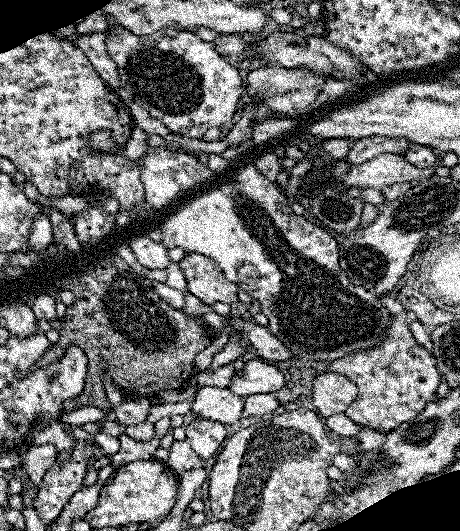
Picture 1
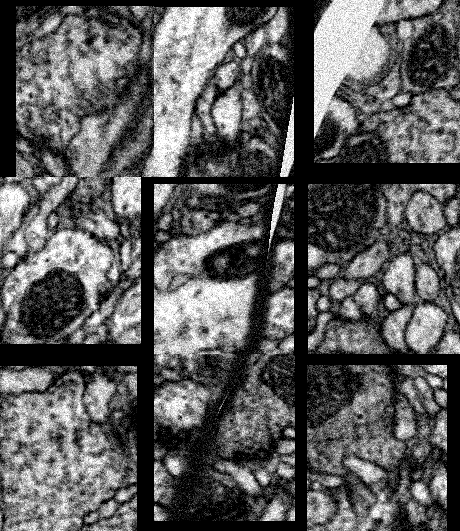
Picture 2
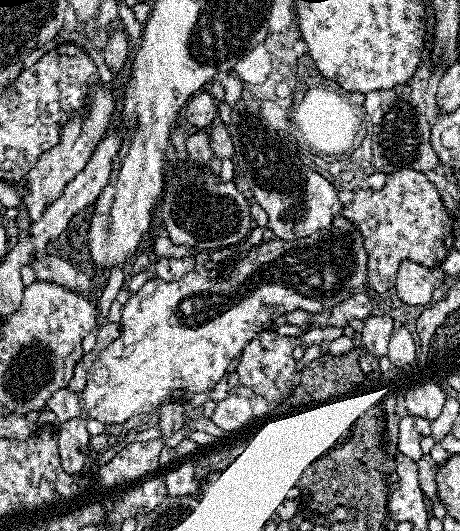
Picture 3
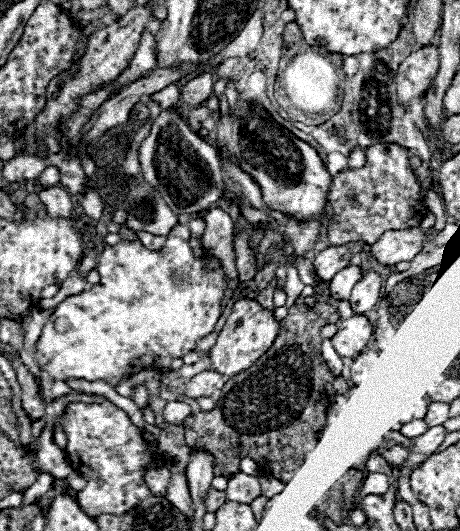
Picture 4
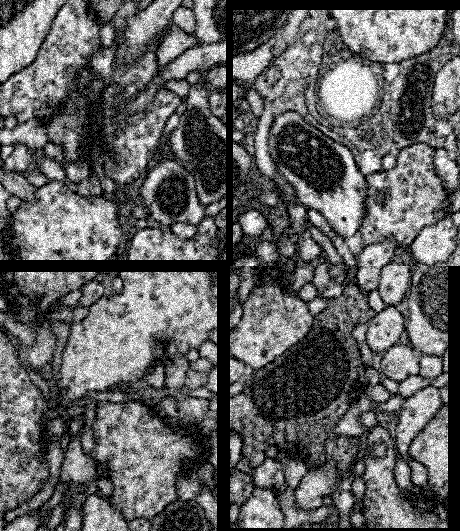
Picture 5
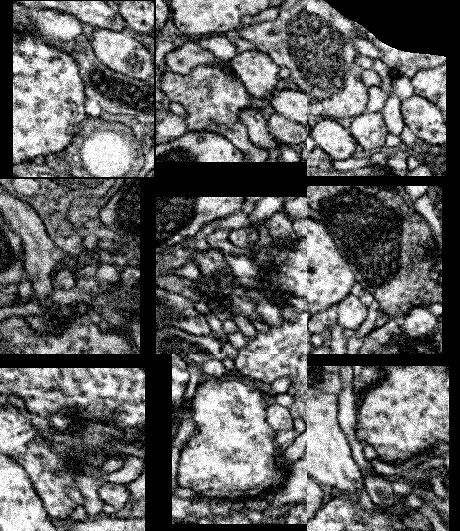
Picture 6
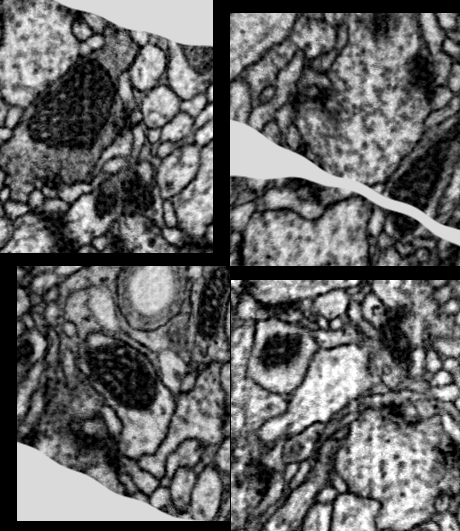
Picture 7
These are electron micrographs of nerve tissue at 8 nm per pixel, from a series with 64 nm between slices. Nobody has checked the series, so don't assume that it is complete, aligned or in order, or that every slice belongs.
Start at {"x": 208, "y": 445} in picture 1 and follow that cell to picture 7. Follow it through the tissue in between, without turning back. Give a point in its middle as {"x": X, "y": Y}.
{"x": 161, "y": 106}

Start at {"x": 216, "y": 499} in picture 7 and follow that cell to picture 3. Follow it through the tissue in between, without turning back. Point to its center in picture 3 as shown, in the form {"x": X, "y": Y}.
{"x": 401, "y": 350}

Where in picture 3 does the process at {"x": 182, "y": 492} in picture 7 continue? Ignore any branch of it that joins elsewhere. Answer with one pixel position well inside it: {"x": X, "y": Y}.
{"x": 377, "y": 331}

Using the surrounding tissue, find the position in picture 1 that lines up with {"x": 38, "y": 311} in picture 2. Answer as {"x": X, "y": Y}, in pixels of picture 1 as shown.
{"x": 157, "y": 69}

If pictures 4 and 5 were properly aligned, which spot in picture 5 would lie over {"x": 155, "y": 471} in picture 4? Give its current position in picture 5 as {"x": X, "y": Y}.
{"x": 178, "y": 471}

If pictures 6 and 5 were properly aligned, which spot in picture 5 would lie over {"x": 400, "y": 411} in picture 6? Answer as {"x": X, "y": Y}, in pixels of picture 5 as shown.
{"x": 137, "y": 437}

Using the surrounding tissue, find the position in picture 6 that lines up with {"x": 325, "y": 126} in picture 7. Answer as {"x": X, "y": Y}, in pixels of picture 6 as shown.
{"x": 95, "y": 431}

